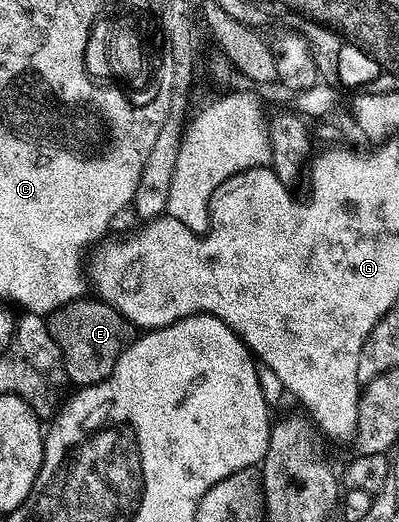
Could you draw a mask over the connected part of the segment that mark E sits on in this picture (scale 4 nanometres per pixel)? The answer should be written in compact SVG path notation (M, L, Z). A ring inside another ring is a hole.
M89 295L79 297L76 301L64 305L63 308L56 309L51 314L51 321L53 321L51 336L54 343L61 349L61 356L65 359L66 376L70 382L74 381L74 386L77 387L97 385L107 380L115 371L116 361L121 353L128 348L135 337L135 327L124 315L115 311L115 307L111 307L106 301L94 299Z

